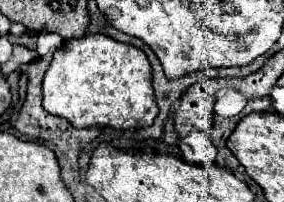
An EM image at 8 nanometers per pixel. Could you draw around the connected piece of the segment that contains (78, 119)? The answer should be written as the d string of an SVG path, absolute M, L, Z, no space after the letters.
M100 33L66 41L64 47L54 53L54 59L42 83L42 93L44 93L44 101L42 101L44 109L52 115L66 119L76 129L94 127L94 125L114 127L114 129L130 129L130 127L142 129L152 125L158 115L158 105L152 89L152 67L144 51L126 43L118 43Z

